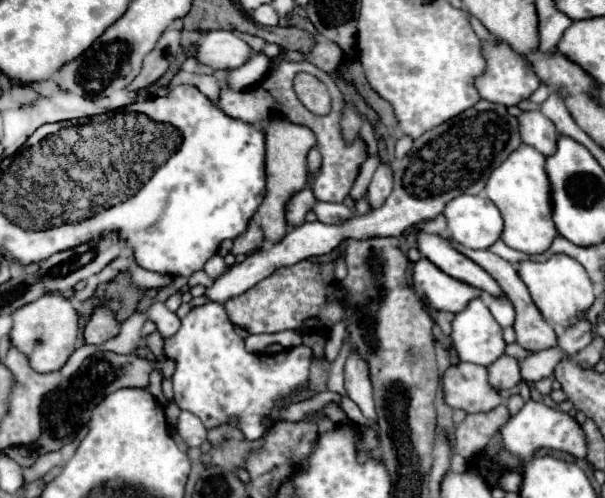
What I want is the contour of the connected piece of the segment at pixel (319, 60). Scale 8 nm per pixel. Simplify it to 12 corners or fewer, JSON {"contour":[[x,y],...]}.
{"contour":[[318,41],[308,55],[286,51],[272,59],[306,59],[332,73],[340,65],[344,51],[332,41]]}

